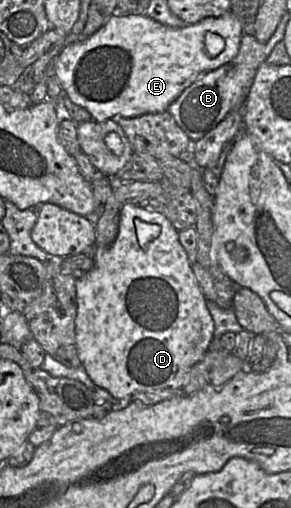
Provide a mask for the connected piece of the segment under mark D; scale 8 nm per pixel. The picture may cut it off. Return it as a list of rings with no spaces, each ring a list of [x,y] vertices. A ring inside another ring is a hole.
[[[125,204],[120,211],[119,231],[115,241],[108,247],[94,248],[93,268],[80,279],[76,279],[75,346],[78,357],[90,379],[116,399],[123,399],[138,392],[157,391],[165,388],[181,390],[188,381],[192,367],[204,358],[214,338],[214,322],[207,309],[206,298],[194,276],[187,254],[179,242],[178,233],[179,231],[161,212],[149,212],[135,205]]]

